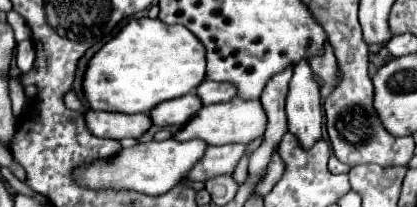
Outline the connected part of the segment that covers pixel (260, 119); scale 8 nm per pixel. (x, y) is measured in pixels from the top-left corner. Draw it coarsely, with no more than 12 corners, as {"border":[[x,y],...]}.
{"border":[[259,100],[203,106],[173,138],[211,146],[263,138]]}

